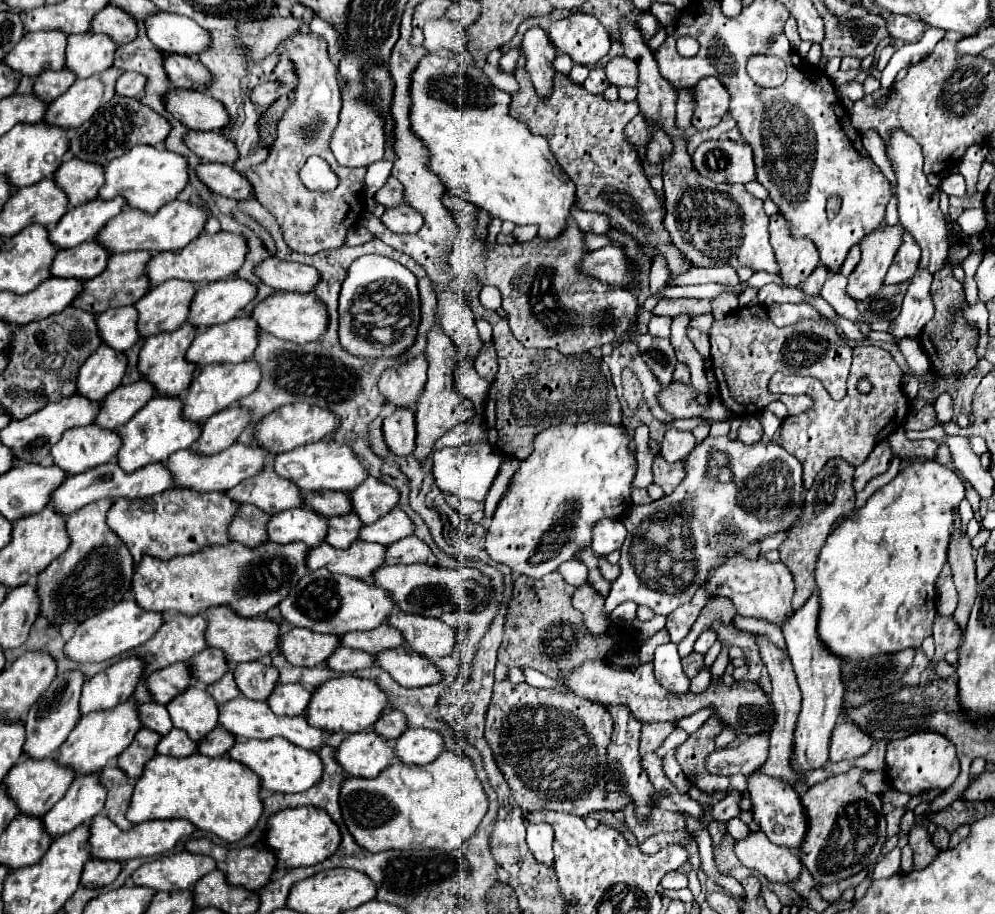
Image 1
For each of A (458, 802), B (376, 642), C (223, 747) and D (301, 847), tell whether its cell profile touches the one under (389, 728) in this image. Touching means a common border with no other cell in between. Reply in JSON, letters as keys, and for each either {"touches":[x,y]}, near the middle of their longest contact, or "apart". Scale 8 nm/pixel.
{"A":"apart","B":"apart","C":"apart","D":"apart"}

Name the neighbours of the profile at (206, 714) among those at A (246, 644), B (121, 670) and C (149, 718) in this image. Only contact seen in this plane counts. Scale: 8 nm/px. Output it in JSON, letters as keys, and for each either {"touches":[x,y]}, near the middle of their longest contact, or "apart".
{"A":"apart","B":"apart","C":{"touches":[169,715]}}

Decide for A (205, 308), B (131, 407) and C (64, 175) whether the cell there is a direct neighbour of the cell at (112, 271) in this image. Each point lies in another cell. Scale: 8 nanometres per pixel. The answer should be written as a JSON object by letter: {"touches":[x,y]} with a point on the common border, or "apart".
{"A":"apart","B":"apart","C":"apart"}

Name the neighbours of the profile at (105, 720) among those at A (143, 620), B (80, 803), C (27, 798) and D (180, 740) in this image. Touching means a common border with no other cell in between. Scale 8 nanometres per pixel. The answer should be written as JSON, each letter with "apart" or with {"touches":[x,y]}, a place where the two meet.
{"A":"apart","B":{"touches":[88,775]},"C":{"touches":[63,766]},"D":"apart"}

